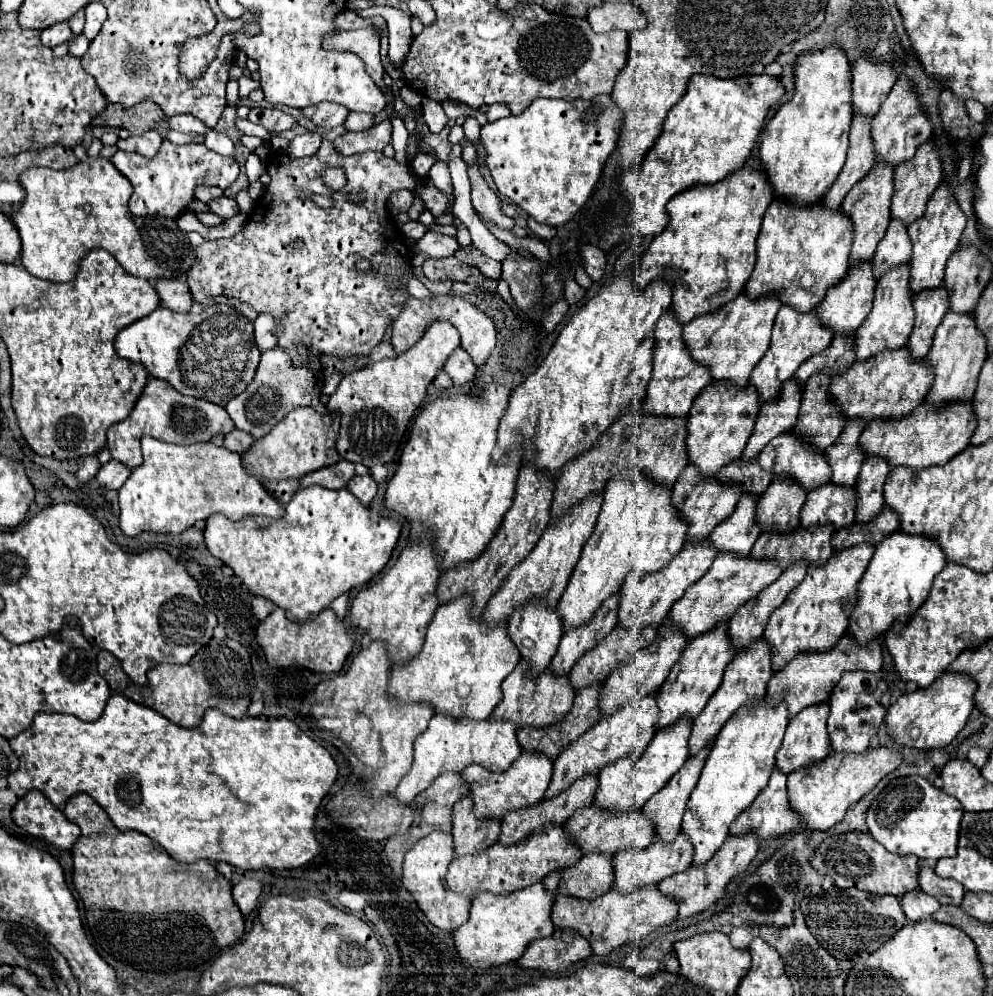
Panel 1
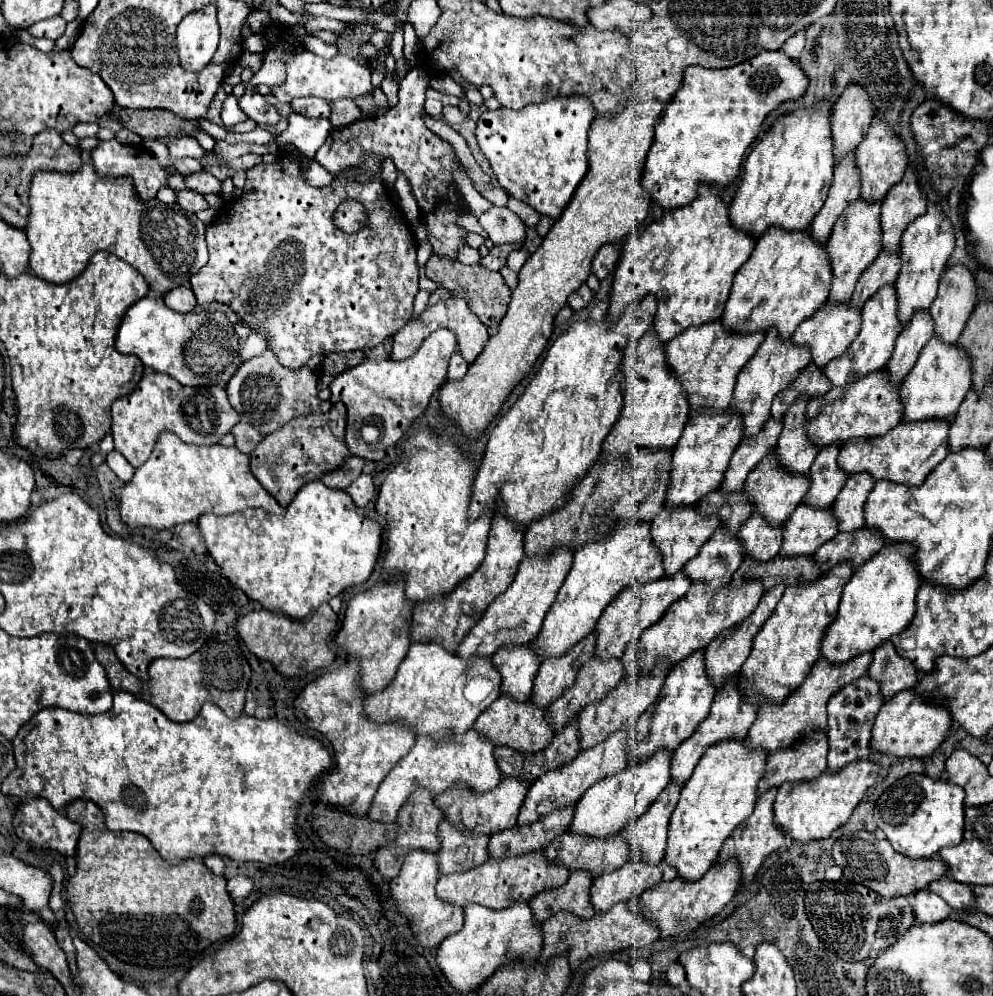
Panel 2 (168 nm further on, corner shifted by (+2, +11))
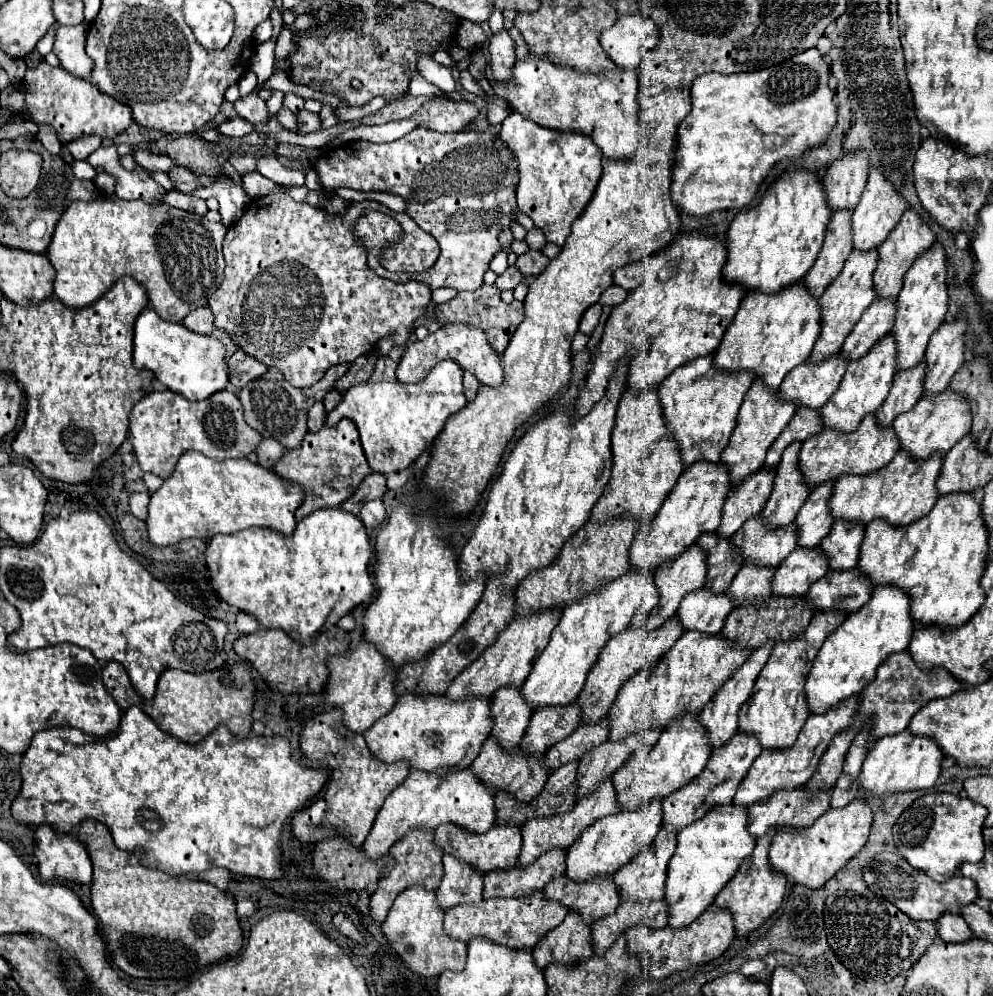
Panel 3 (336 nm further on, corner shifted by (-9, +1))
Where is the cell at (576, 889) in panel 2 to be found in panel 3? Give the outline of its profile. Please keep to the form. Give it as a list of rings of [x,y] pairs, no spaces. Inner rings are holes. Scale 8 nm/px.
[[[570,912],[558,928],[542,936],[532,956],[538,968],[546,968],[550,960],[566,960],[566,964],[588,960],[592,956],[590,926],[584,924],[580,914]]]

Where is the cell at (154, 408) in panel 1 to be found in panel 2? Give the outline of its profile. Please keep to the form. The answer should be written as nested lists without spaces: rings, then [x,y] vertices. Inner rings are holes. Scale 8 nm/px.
[[[159,372],[145,374],[129,396],[119,398],[111,408],[111,418],[115,450],[121,452],[133,468],[141,466],[149,458],[159,432],[169,430],[189,444],[215,444],[239,422],[239,416],[221,386],[189,388]]]

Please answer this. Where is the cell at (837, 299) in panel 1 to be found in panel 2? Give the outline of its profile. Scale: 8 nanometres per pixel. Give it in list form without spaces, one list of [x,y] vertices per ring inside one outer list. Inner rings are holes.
[[[849,300],[843,302],[843,306],[829,306],[829,302],[825,302],[811,318],[807,318],[807,322],[799,324],[799,328],[791,338],[795,344],[807,346],[813,354],[813,362],[823,368],[829,360],[837,358],[839,354],[843,354],[843,350],[847,350],[847,346],[855,340],[859,326],[861,326],[861,310],[851,310]]]

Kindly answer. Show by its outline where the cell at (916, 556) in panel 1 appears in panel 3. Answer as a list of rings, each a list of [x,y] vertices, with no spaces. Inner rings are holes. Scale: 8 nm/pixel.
[[[876,588],[872,592],[872,598],[866,606],[862,606],[858,612],[846,616],[844,624],[838,626],[824,642],[824,646],[820,648],[812,670],[808,674],[806,680],[806,704],[810,714],[824,714],[830,708],[836,708],[842,700],[850,698],[850,696],[858,696],[862,694],[862,690],[874,680],[876,668],[886,660],[886,656],[894,654],[894,652],[902,652],[908,648],[910,638],[912,638],[912,630],[914,630],[914,622],[910,620],[910,600],[906,600],[904,592],[900,588]]]

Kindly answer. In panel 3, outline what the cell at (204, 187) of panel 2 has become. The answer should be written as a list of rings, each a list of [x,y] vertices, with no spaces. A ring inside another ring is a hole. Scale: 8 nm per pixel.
[[[174,166],[174,168],[168,172],[168,176],[170,176],[170,180],[174,182],[174,188],[180,190],[180,192],[184,192],[184,194],[190,194],[192,190],[200,188],[196,174],[190,172],[190,170],[186,170],[186,168],[182,168],[182,166]]]

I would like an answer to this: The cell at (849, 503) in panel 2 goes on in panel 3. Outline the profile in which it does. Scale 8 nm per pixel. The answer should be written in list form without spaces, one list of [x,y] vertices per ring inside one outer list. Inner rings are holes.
[[[836,520],[830,534],[820,544],[820,550],[828,558],[828,572],[830,568],[856,568],[862,538],[864,526]]]

